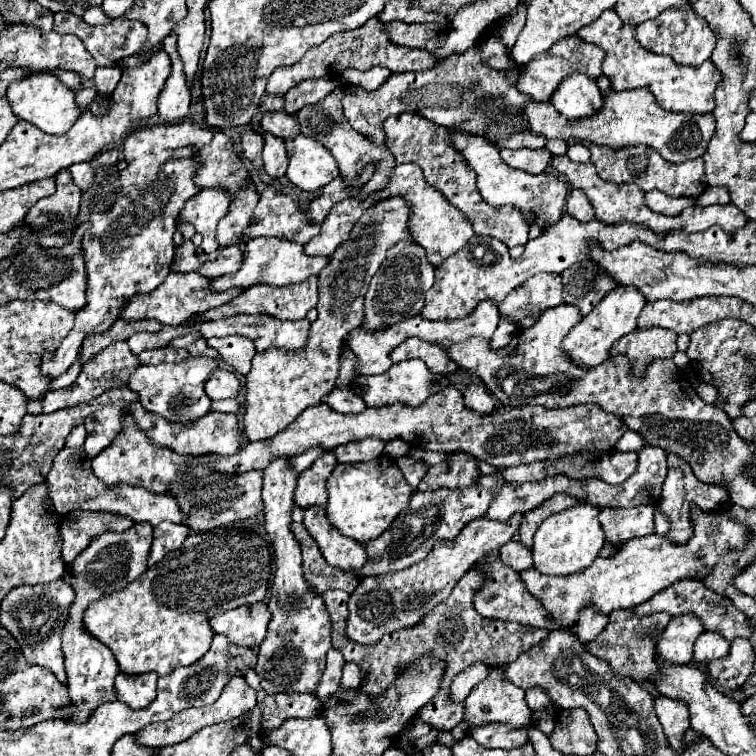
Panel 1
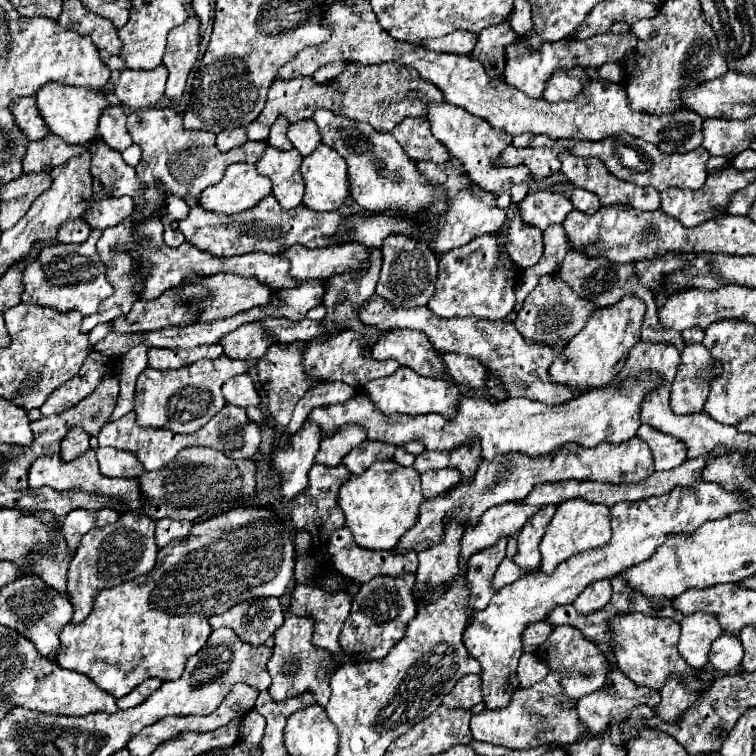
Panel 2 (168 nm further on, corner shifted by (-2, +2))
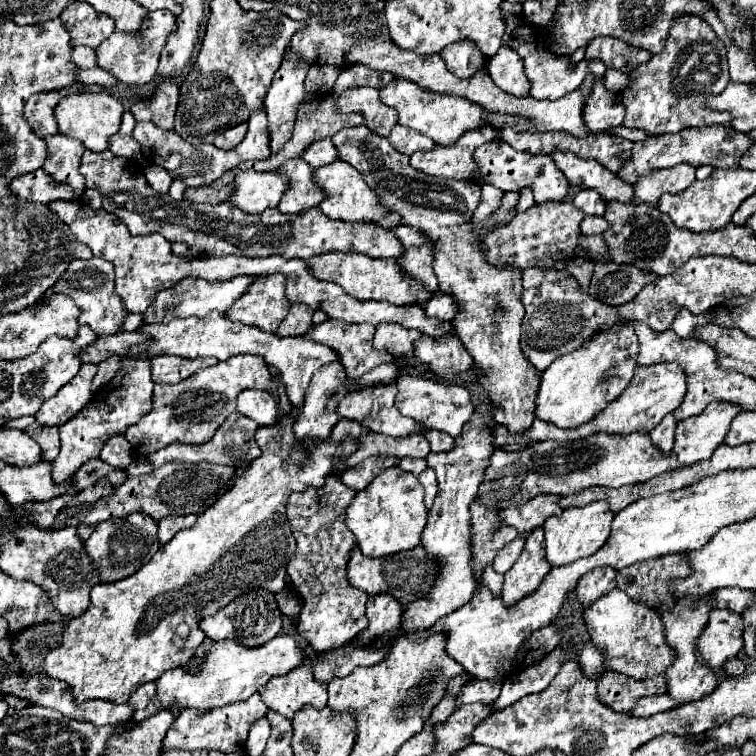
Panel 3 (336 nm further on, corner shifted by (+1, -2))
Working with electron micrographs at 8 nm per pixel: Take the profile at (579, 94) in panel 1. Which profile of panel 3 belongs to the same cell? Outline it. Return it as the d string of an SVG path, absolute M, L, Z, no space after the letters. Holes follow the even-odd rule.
M503 1L501 5L503 9L503 19L507 23L507 33L505 33L505 41L503 45L509 45L513 49L517 49L517 53L523 57L525 61L525 73L531 81L531 97L537 97L537 99L547 99L547 101L555 101L567 93L571 93L573 89L577 89L581 85L581 81L585 79L587 73L595 73L597 77L601 77L605 73L605 65L601 65L601 61L581 61L581 63L571 63L563 57L557 57L549 51L545 39L539 35L537 37L537 31L535 27L525 19L523 15L523 9L521 5L513 5L509 1ZM511 19L517 19L515 25L511 23Z

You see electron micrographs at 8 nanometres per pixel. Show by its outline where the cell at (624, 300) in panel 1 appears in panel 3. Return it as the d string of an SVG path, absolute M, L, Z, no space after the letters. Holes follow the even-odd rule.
M617 321L609 329L599 329L579 349L555 359L541 373L535 415L563 429L591 421L631 381L637 367L637 353L639 343L631 321Z

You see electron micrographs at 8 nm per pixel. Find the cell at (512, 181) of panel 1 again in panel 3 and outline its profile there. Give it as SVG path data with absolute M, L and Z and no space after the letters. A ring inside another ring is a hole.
M393 79L387 87L379 91L379 95L385 105L397 109L401 125L431 137L437 145L443 145L443 147L455 145L463 133L473 131L473 129L483 129L483 127L491 127L495 131L495 139L497 141L501 139L501 129L489 125L483 119L481 105L463 101L461 97L445 97L439 93L429 93L429 91L423 91L419 85L413 85L413 81L405 81L405 79Z

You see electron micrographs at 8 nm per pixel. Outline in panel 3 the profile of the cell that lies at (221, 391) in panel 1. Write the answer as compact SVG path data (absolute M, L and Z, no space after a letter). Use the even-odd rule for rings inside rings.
M245 389L237 395L237 413L251 417L257 425L275 425L279 421L279 407L269 391Z

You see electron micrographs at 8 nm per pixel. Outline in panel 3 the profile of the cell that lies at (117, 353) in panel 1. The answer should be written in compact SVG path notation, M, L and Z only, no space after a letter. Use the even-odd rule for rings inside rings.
M81 365L81 373L77 373L77 377L73 377L73 381L69 381L69 385L65 385L65 389L53 397L53 401L47 401L41 407L41 413L35 413L35 419L41 425L63 425L75 417L85 407L85 397L89 395L89 385L95 373L97 365Z

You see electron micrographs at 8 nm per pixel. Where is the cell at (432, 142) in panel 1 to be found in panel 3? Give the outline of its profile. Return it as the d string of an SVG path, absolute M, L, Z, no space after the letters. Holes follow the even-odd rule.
M399 123L391 129L387 139L393 145L393 149L397 149L403 155L413 155L415 151L431 151L431 149L435 149L435 143L429 137L425 137L425 135L413 131L413 129L405 129Z

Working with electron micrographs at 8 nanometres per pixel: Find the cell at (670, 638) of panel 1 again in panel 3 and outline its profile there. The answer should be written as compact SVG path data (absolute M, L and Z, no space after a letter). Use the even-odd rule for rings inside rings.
M713 609L709 613L709 619L707 619L703 633L697 637L697 643L695 643L697 661L701 661L709 669L721 667L723 661L727 661L729 657L735 657L741 651L741 647L743 647L741 635L743 635L743 617L737 617L729 609Z

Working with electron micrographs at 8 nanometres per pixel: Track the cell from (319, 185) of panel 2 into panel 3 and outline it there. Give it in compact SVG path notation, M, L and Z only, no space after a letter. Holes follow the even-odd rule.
M333 161L329 165L323 165L319 169L315 169L313 173L313 183L321 187L323 191L323 201L319 203L319 211L323 215L327 215L329 219L341 219L341 221L365 221L365 223L377 223L385 229L393 229L399 225L399 219L395 213L385 211L379 201L377 195L367 187L367 183L363 181L361 173L357 169L353 169L349 163L345 161Z

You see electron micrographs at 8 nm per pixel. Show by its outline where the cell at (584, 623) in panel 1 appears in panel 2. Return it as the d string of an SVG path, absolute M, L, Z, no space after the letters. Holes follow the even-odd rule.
M600 579L592 585L588 585L578 597L576 601L572 603L580 613L592 613L592 611L598 611L602 609L612 597L612 585L610 585L610 579Z

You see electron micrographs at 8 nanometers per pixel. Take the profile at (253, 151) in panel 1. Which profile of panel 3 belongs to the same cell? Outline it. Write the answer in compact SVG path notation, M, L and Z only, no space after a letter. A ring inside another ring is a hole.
M291 159L285 161L277 173L285 179L289 179L289 187L283 193L279 201L281 213L301 213L311 207L317 207L321 201L321 189L317 189L311 181L313 167L307 165L303 159Z

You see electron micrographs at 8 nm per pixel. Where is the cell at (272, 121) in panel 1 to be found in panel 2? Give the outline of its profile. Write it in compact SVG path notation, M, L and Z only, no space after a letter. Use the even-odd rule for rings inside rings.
M312 119L292 123L288 129L288 139L292 141L294 149L298 149L304 157L308 153L312 153L312 149L316 149L316 145L322 143L322 137L320 137L316 123Z

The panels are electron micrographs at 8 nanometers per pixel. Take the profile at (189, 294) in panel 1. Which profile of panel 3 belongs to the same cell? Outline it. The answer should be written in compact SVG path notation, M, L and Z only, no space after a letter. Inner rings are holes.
M267 275L255 277L249 289L225 313L229 321L257 325L267 333L277 333L279 323L289 311L291 301L285 297L285 277Z

